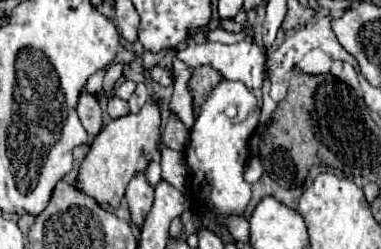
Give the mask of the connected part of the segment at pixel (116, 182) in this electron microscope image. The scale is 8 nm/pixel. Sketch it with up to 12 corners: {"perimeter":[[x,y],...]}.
{"perimeter":[[160,99],[112,119],[82,161],[78,187],[118,207],[158,159]]}

